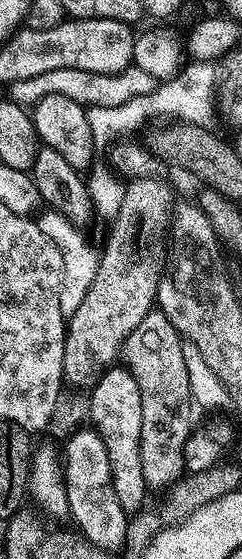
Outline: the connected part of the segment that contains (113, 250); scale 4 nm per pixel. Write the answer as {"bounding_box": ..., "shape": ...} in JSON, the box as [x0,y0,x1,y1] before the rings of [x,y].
{"bounding_box":[63,178,175,387],"shape":[[[136,178],[128,183],[125,195],[117,206],[117,219],[109,232],[109,240],[105,250],[100,253],[97,261],[95,280],[91,280],[91,288],[83,296],[83,304],[75,308],[73,314],[68,315],[65,328],[65,343],[63,344],[63,372],[64,381],[73,386],[93,387],[105,373],[107,367],[120,355],[125,341],[143,324],[143,316],[147,316],[154,309],[157,301],[157,284],[161,264],[166,263],[167,250],[161,245],[166,245],[167,231],[171,226],[171,215],[175,210],[175,197],[156,178]]]}

